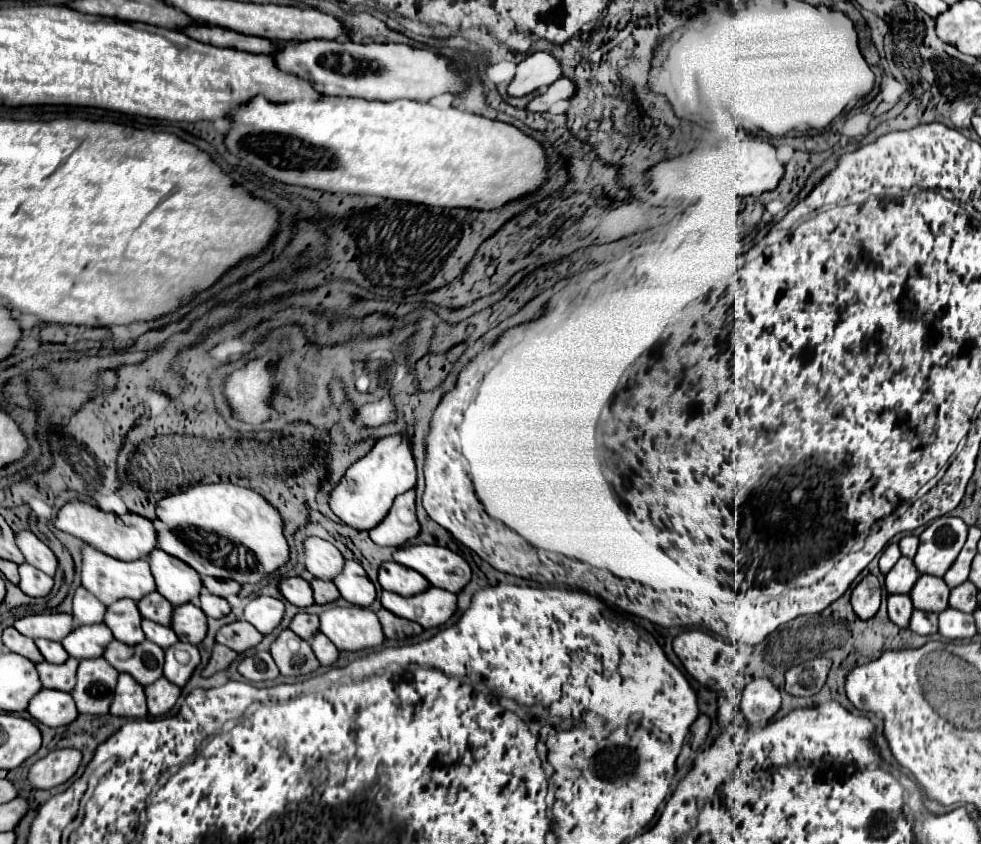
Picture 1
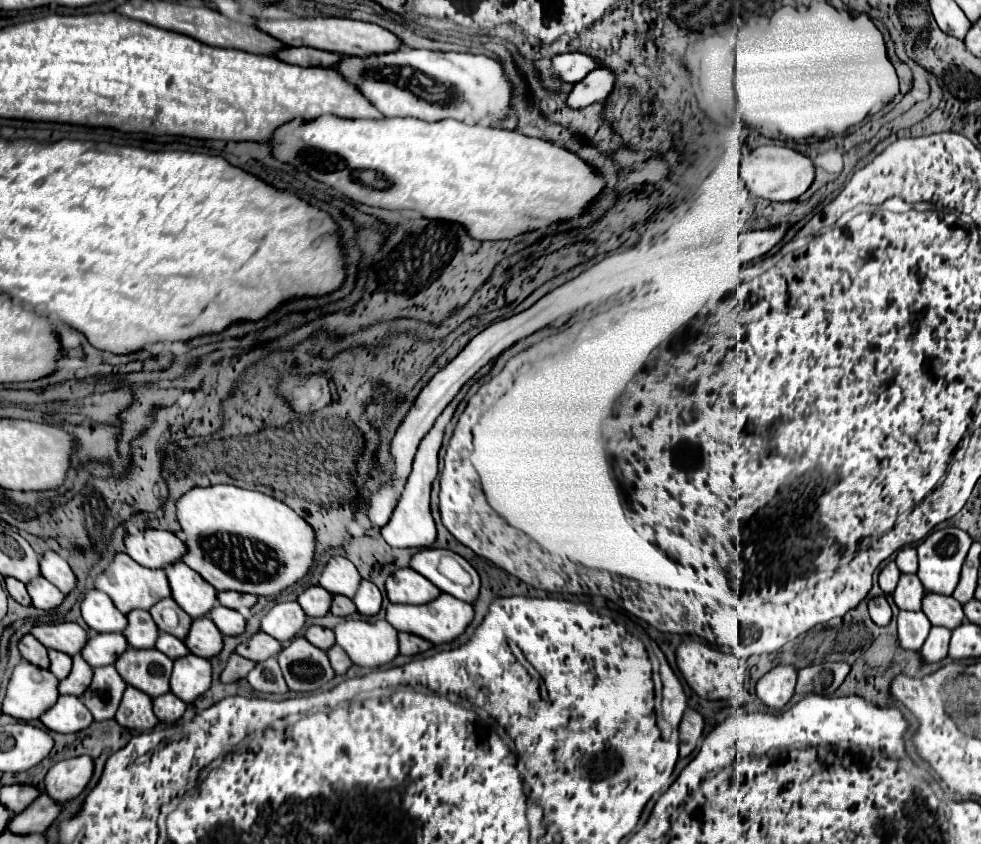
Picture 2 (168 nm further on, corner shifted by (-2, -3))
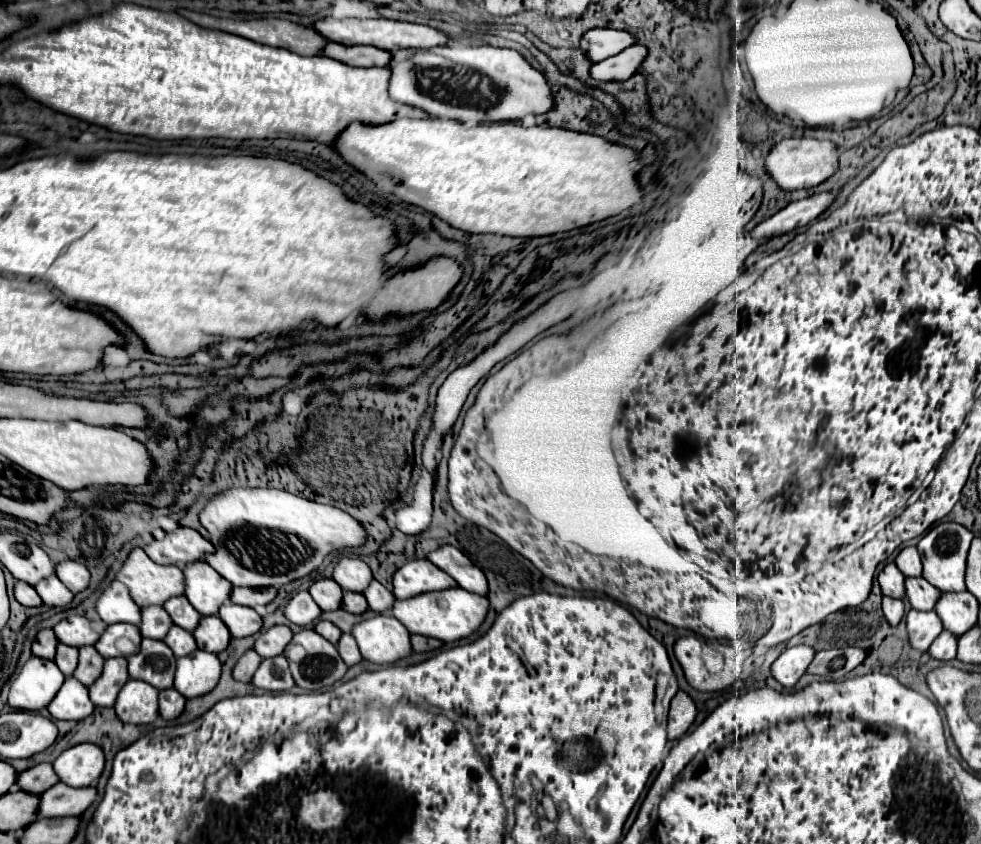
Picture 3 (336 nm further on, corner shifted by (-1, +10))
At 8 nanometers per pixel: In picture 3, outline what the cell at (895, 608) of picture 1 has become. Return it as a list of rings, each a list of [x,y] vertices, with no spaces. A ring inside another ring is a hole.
[[[908,611],[906,613],[906,629],[908,639],[914,649],[928,651],[932,639],[938,637],[938,631],[942,631],[942,621],[934,611]]]

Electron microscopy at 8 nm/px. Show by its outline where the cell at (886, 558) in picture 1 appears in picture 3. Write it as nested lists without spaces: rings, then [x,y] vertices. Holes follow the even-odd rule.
[[[888,563],[880,571],[878,583],[880,583],[884,595],[896,597],[896,599],[902,599],[904,597],[904,575],[898,571],[898,567],[894,563]]]

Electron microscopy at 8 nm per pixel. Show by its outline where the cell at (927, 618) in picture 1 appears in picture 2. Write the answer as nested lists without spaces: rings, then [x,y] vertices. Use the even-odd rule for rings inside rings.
[[[933,626],[929,632],[929,638],[921,648],[921,658],[929,664],[945,660],[949,656],[949,640],[951,640],[951,630]]]

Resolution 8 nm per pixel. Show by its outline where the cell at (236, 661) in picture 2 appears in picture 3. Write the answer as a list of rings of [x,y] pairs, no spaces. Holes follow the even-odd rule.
[[[248,649],[248,651],[246,651],[246,653],[244,653],[240,659],[238,659],[238,663],[236,663],[234,671],[232,671],[234,679],[248,683],[248,681],[252,679],[254,671],[258,669],[258,663],[260,663],[260,661],[262,661],[262,657],[260,657],[256,651]]]

